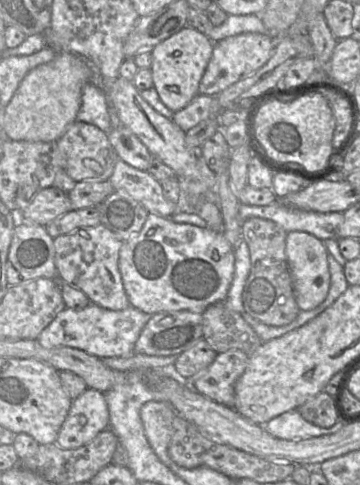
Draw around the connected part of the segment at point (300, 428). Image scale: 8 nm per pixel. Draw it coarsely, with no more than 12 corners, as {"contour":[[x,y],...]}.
{"contour":[[296,409],[261,426],[275,438],[304,440],[334,434],[344,423],[322,428]]}

